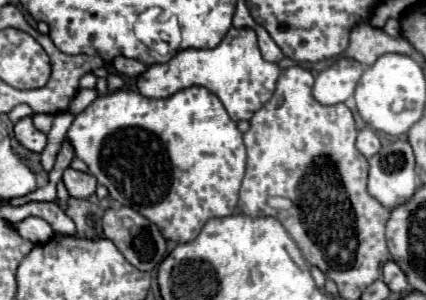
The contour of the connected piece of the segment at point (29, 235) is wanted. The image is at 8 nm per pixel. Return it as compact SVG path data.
M28 217L20 225L16 225L16 229L18 229L18 233L24 239L30 239L36 245L44 245L44 243L48 243L54 237L52 227L44 219L40 219L40 217Z

